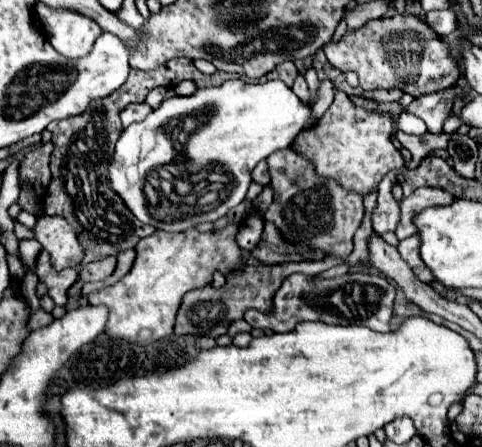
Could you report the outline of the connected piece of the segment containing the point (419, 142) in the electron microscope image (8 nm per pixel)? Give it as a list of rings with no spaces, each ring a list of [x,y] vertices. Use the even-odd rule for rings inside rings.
[[[397,130],[397,136],[399,136],[401,144],[413,154],[413,160],[409,162],[407,168],[417,166],[417,162],[419,162],[425,154],[433,152],[435,148],[445,148],[445,146],[447,146],[447,140],[451,138],[450,134],[431,134],[431,132],[423,134],[423,136],[407,136],[407,134],[403,134],[401,130]]]

